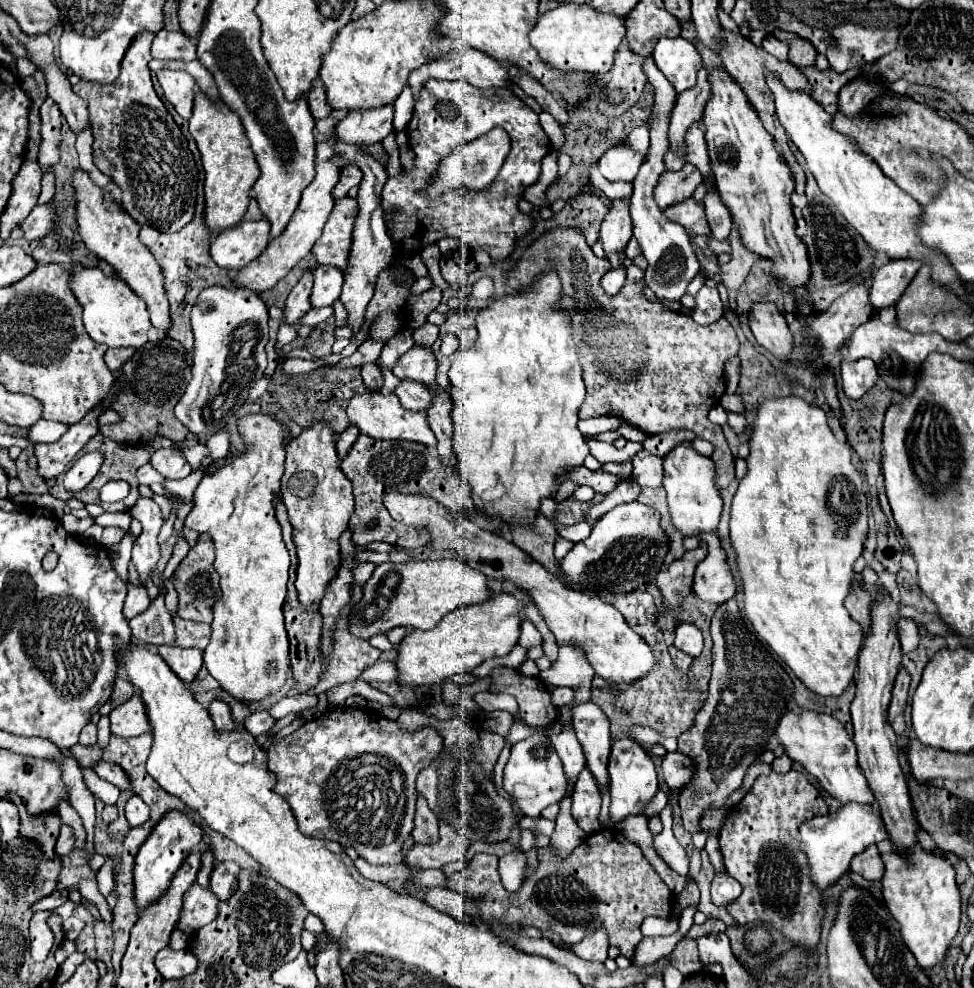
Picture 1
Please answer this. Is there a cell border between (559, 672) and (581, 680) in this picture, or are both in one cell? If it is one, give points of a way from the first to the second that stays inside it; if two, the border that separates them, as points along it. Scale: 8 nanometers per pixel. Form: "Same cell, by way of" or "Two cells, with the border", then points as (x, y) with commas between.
Same cell, by way of (571, 673)

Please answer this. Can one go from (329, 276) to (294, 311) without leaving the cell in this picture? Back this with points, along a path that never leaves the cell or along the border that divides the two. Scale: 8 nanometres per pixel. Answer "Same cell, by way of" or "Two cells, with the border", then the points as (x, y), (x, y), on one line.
Two cells, with the border (313, 306), (310, 301), (310, 295), (314, 284), (315, 267)

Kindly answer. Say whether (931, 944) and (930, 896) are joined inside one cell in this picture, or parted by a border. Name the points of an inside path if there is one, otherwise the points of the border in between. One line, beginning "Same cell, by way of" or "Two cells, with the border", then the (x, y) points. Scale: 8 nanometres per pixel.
Same cell, by way of (934, 921)

